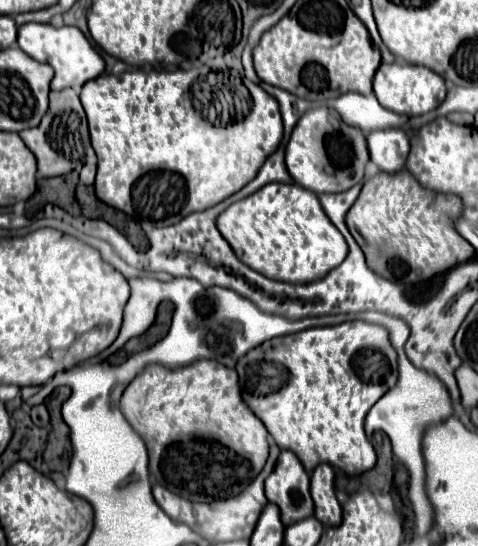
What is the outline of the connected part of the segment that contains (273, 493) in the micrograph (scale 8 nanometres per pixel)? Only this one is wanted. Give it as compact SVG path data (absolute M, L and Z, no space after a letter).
M282 450L274 472L266 478L266 498L280 508L284 526L314 514L310 478L294 452Z

